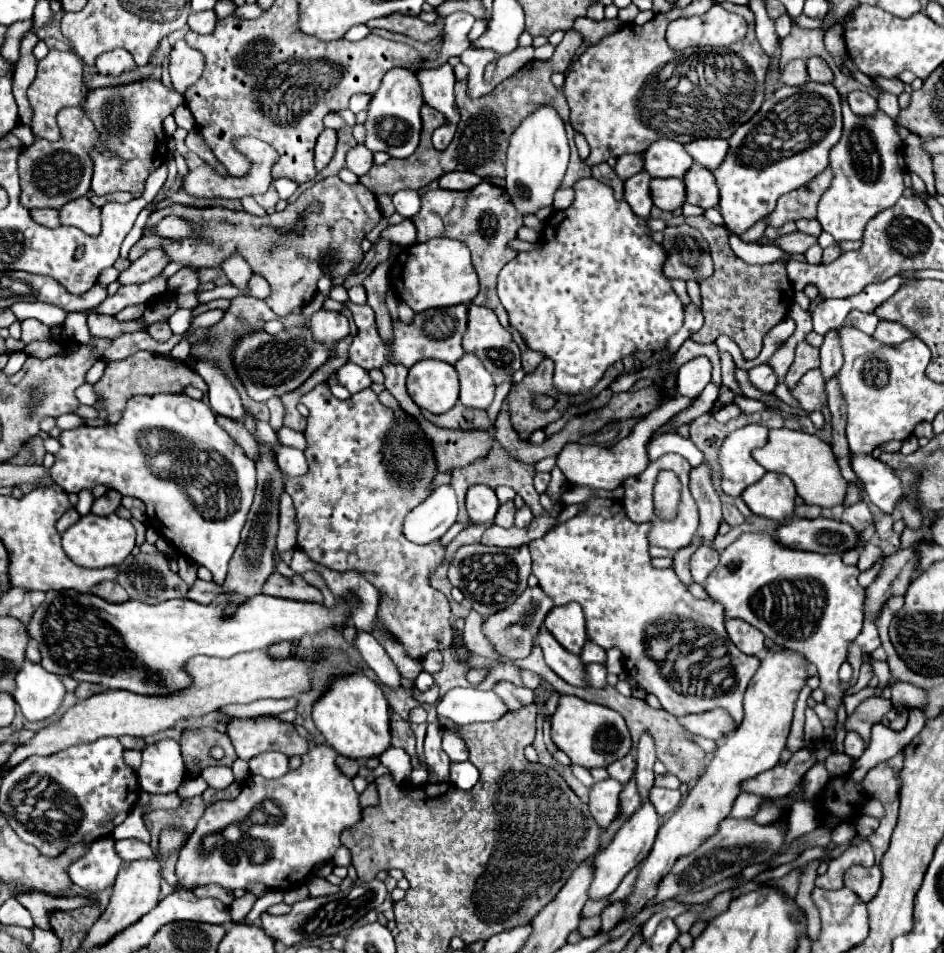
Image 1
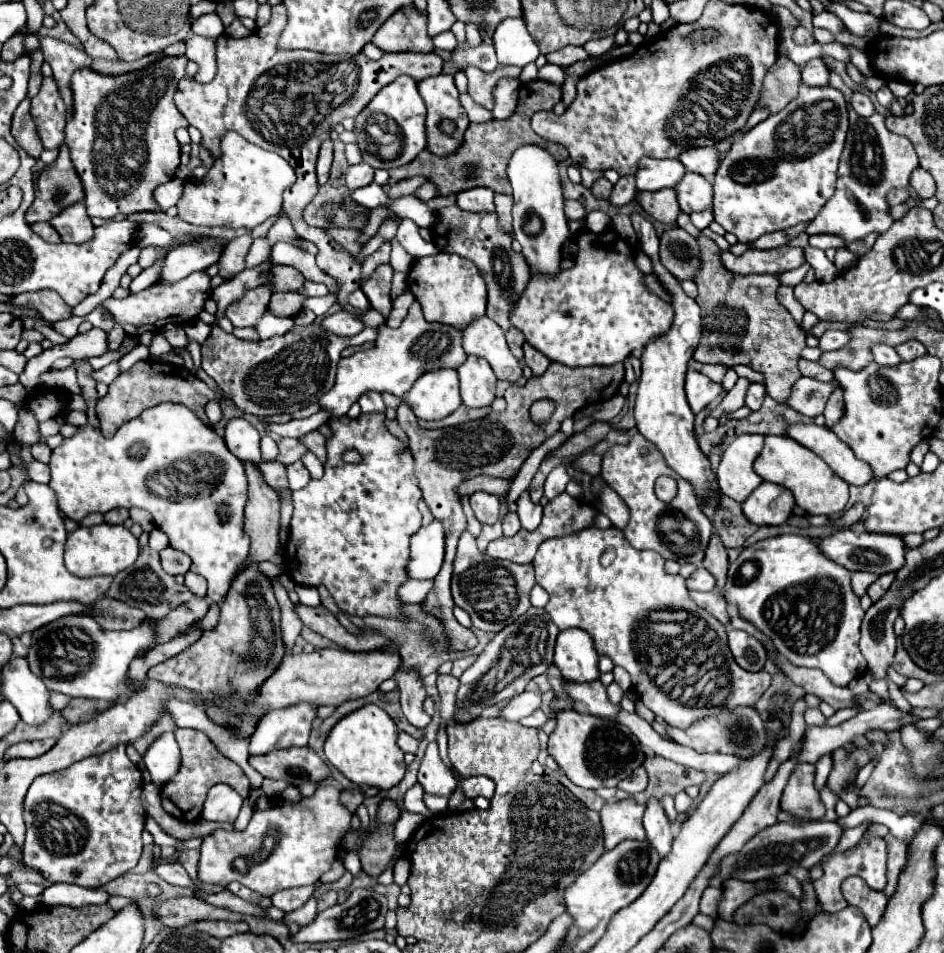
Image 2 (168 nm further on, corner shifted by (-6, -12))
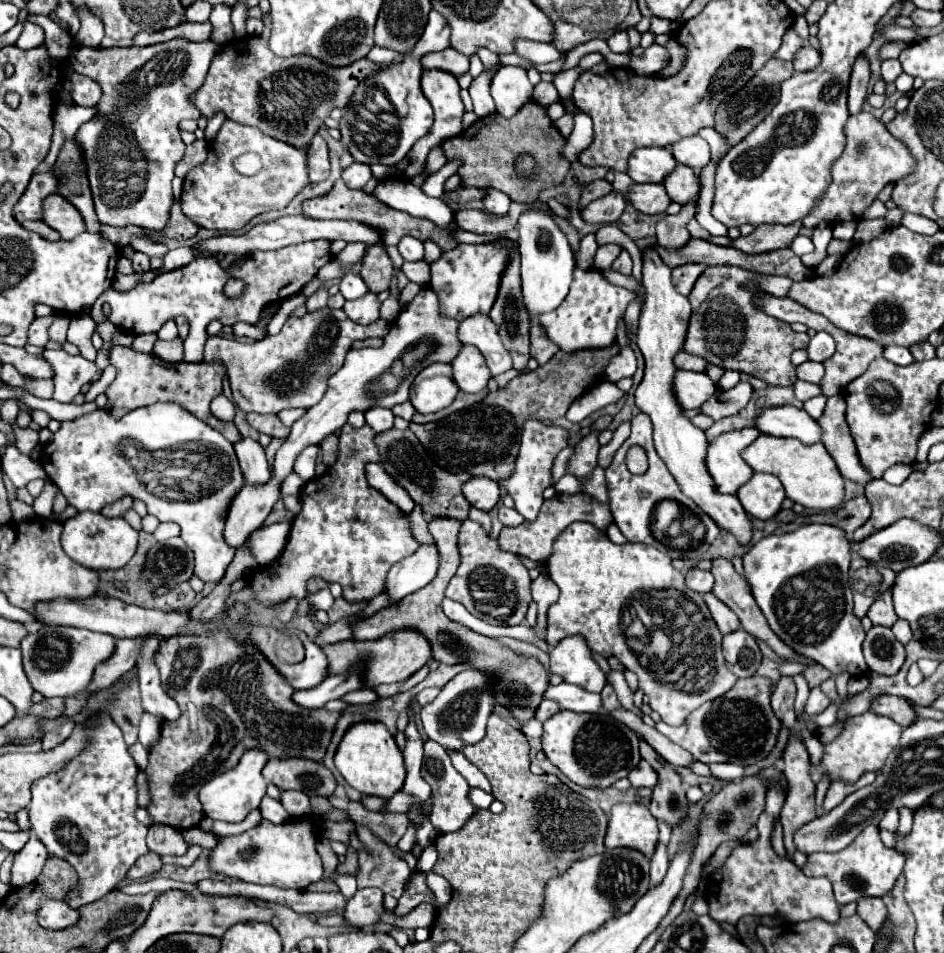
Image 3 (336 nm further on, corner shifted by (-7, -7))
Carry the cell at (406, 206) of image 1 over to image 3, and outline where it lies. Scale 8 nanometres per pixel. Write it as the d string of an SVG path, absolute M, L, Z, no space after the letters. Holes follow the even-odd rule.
M404 237L398 245L400 255L404 261L422 261L424 259L424 245L414 237Z

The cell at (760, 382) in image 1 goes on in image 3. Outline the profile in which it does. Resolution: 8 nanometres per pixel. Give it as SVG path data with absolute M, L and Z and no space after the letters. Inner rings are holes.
M740 381L738 385L734 385L728 391L718 387L716 393L700 407L700 413L718 421L722 417L738 413L742 407L746 407L750 397L752 397L752 385L746 383L746 381Z

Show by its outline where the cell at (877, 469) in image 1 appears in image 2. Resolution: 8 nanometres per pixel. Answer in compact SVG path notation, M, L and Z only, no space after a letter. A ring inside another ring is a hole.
M791 424L787 428L787 436L819 454L845 482L853 486L865 486L873 480L873 470L869 470L863 460L857 460L847 444L837 440L829 428L817 424Z

